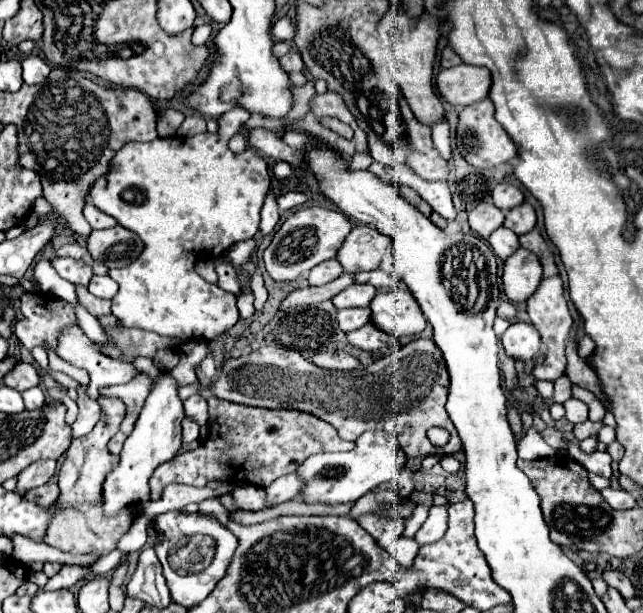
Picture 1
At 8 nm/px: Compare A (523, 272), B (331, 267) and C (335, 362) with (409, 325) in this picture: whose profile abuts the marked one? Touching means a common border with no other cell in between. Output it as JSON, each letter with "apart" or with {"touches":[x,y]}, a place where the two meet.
{"A":"apart","B":"apart","C":"apart"}

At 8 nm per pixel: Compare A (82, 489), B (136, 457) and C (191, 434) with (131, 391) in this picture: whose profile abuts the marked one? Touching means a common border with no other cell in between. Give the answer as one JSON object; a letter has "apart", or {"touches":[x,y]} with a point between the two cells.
{"A":{"touches":[119,425]},"B":{"touches":[137,419]},"C":"apart"}

